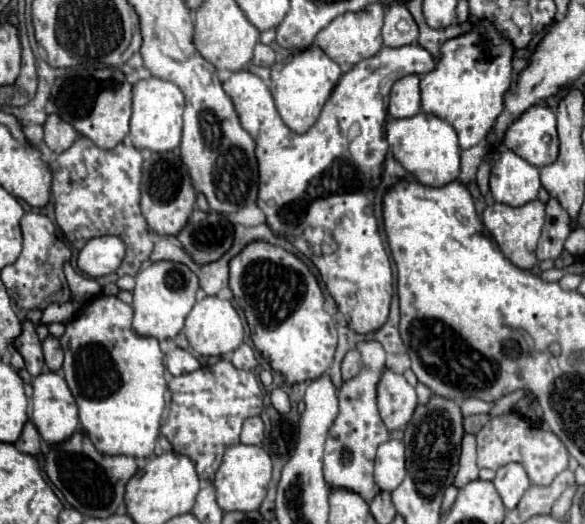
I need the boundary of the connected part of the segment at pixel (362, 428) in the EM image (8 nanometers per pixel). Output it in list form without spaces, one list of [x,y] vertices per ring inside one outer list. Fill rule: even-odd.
[[[370,340],[360,342],[358,352],[362,356],[362,370],[352,380],[344,382],[338,388],[338,400],[340,400],[340,412],[328,432],[328,442],[324,450],[324,476],[328,486],[342,488],[348,492],[354,492],[364,498],[366,504],[372,502],[372,498],[380,492],[376,480],[374,480],[374,458],[376,448],[390,438],[386,426],[382,424],[382,418],[378,414],[378,400],[376,400],[376,386],[380,382],[380,376],[386,368],[386,352],[384,348]],[[338,432],[350,432],[350,434],[338,434]]]

